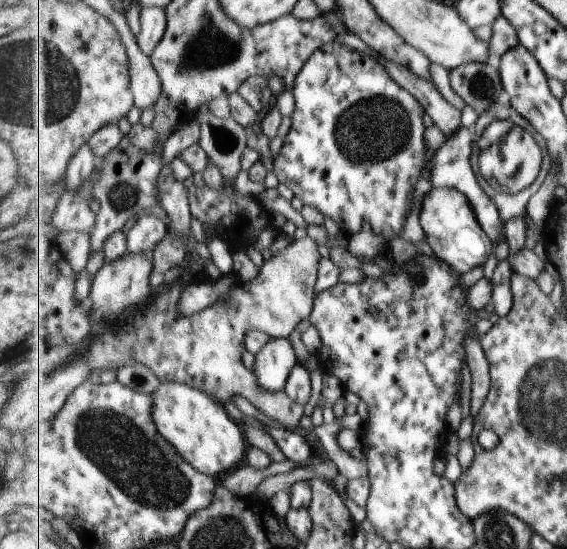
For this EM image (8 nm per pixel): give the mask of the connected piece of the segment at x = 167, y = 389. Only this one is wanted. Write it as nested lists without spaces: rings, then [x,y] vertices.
[[[178,381],[161,383],[153,398],[152,417],[159,432],[198,471],[214,479],[242,463],[246,455],[246,439],[237,421],[230,419],[222,402],[208,392]]]

